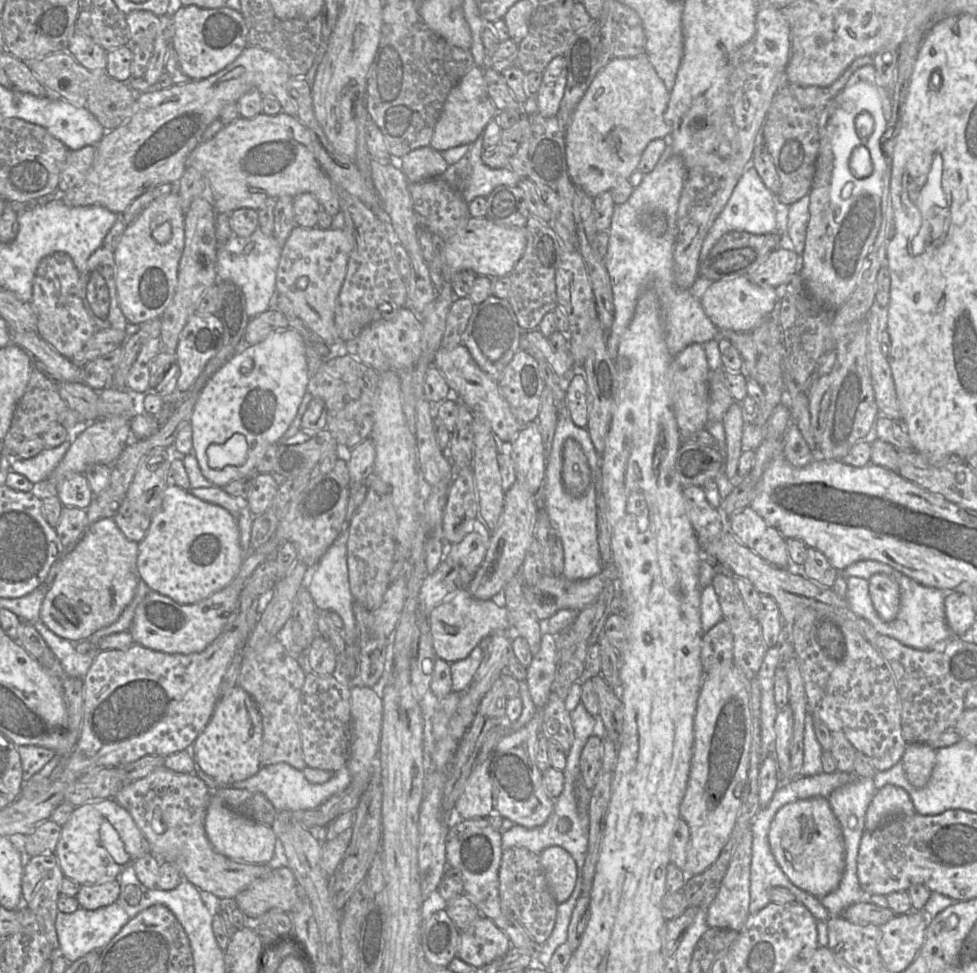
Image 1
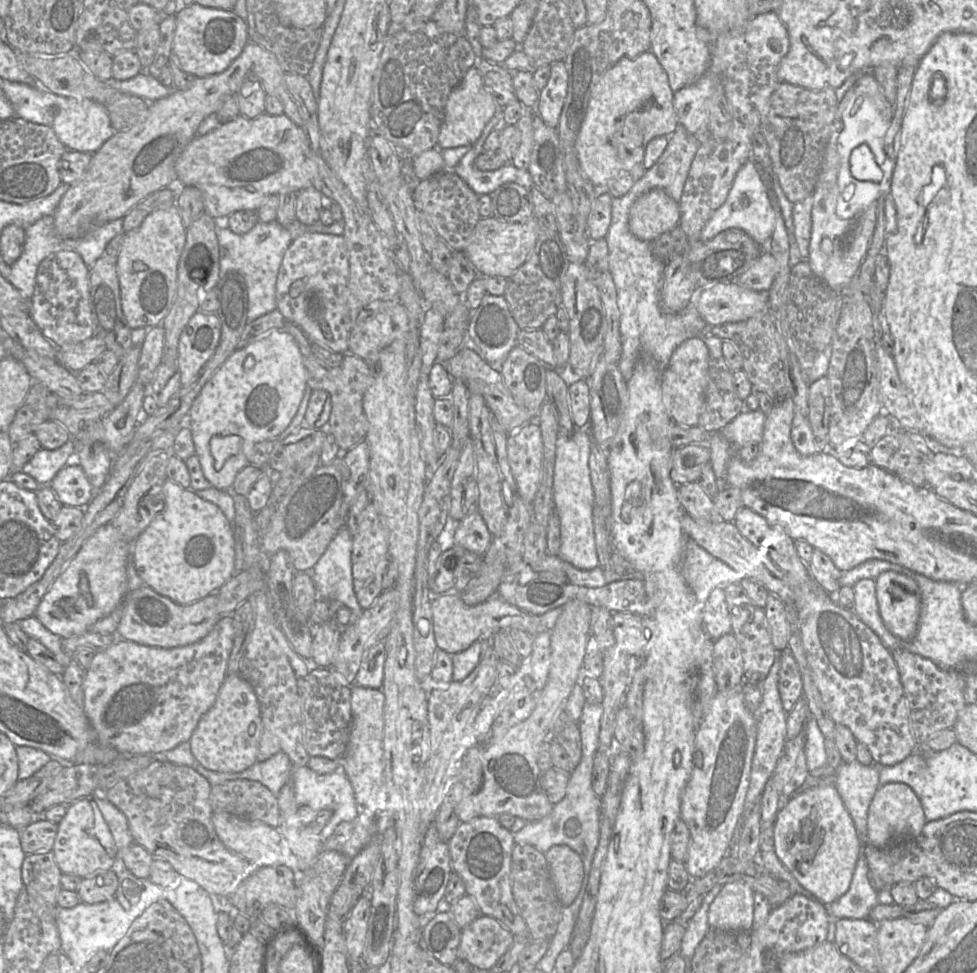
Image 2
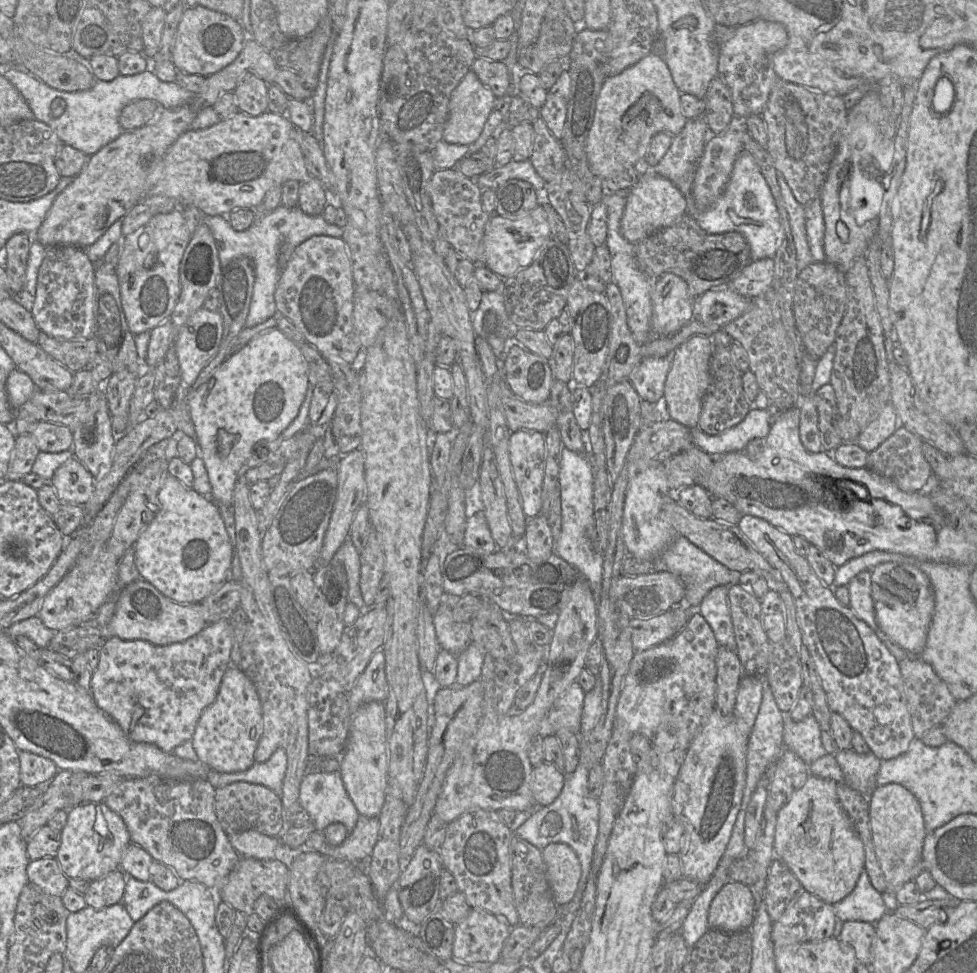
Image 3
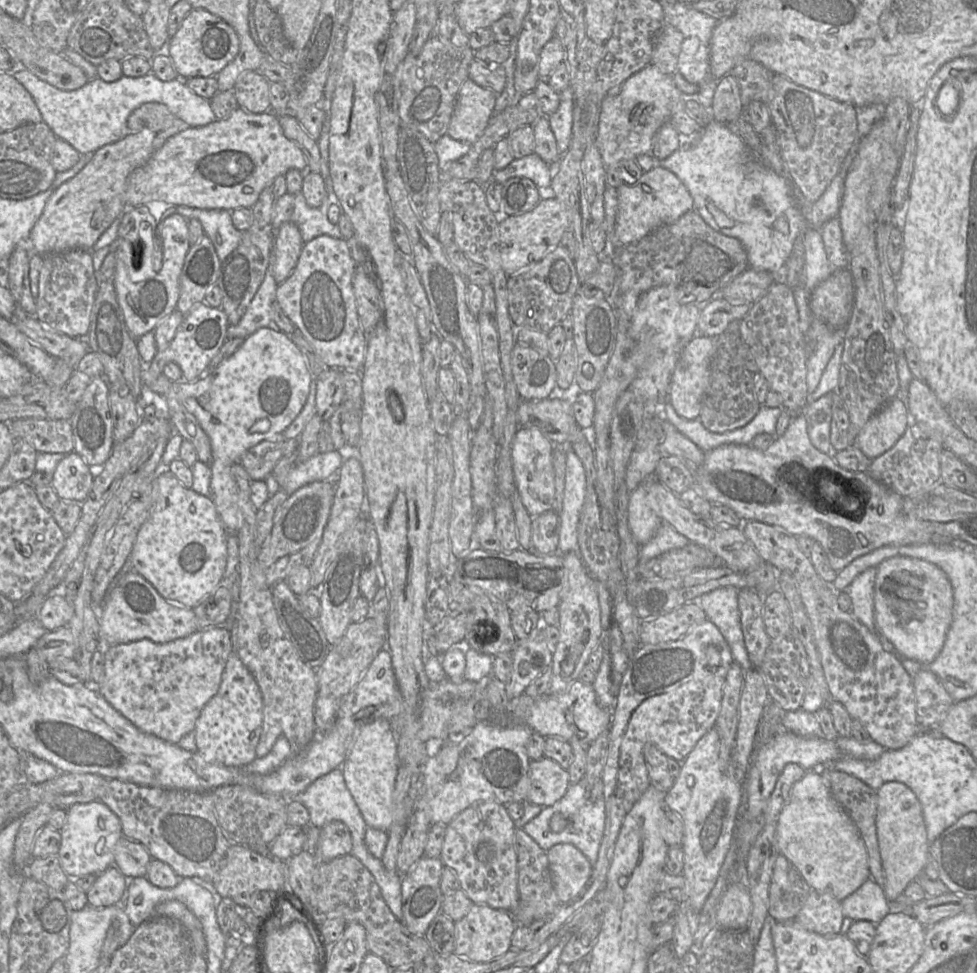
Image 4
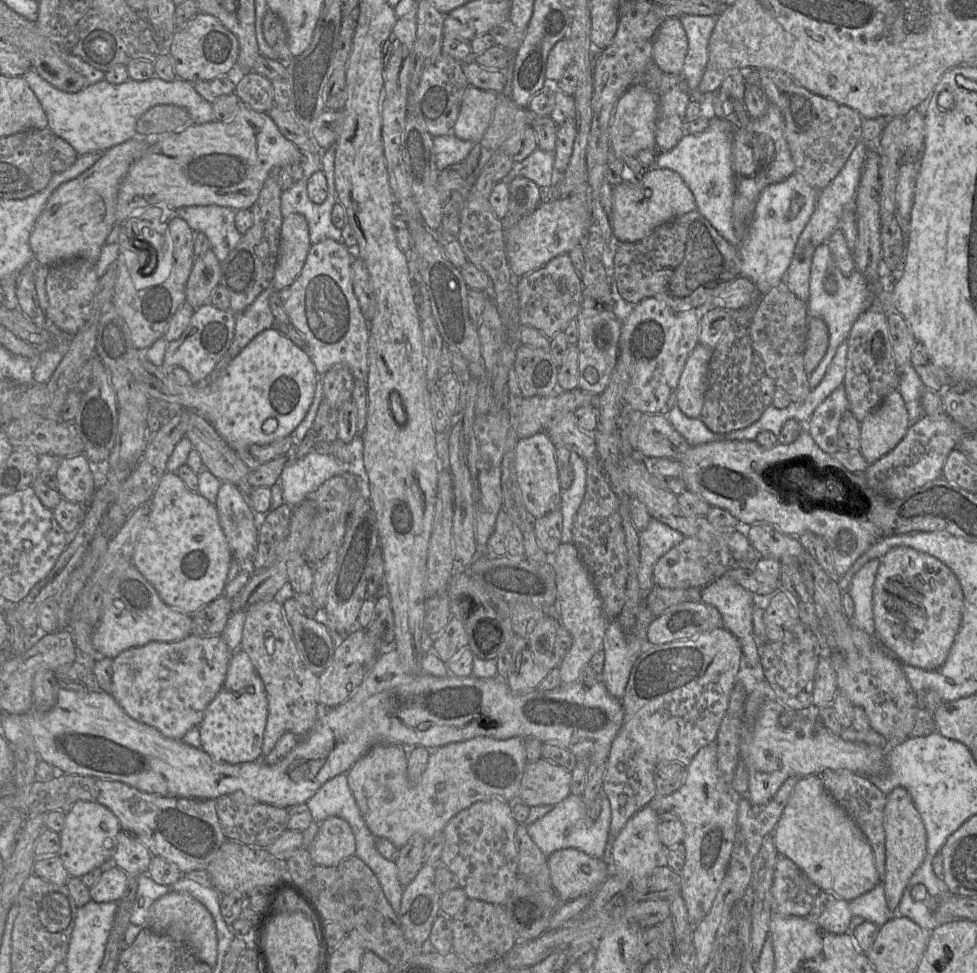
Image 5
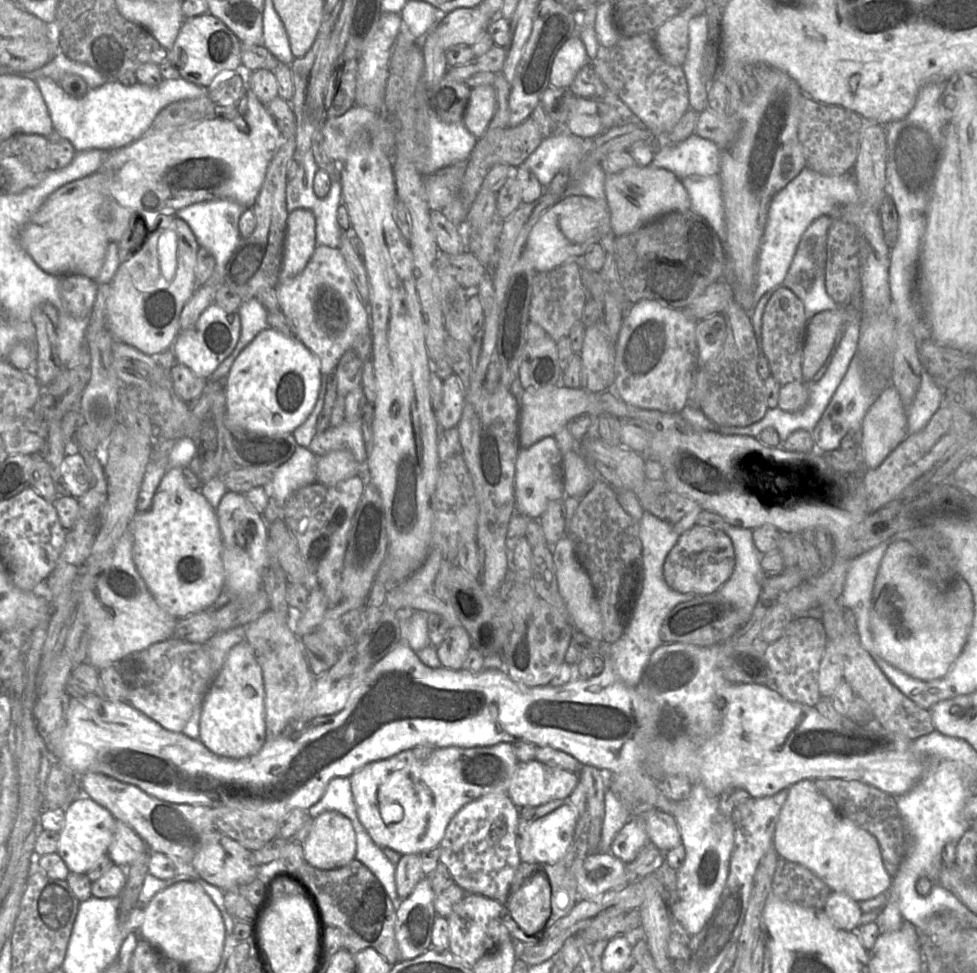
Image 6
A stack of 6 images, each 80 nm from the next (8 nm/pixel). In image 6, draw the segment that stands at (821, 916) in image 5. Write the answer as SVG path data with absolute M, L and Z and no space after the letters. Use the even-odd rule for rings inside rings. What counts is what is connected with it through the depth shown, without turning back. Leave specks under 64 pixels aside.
M833 892L828 897L823 912L836 927L851 932L860 927L859 921L863 915L859 902L846 894L837 892Z

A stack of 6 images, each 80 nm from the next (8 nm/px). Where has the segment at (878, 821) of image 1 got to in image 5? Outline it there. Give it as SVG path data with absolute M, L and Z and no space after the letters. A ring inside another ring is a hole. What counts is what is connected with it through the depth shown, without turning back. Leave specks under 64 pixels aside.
M896 787L887 795L884 810L885 830L885 898L890 911L895 914L902 894L915 871L922 864L926 854L926 829L910 793L903 787Z

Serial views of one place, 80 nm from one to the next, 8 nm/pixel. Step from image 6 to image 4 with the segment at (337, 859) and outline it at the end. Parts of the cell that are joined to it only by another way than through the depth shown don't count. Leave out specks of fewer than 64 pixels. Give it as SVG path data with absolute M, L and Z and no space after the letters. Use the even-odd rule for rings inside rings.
M333 820L320 829L320 836L314 855L324 863L352 851L352 839L348 827L339 820Z

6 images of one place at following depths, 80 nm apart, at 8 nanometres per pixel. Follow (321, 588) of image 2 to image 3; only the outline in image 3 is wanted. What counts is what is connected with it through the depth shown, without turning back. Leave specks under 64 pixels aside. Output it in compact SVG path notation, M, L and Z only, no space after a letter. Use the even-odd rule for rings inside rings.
M348 538L340 546L332 560L341 561L345 567L348 582L348 600L360 610L360 614L370 611L370 607L363 601L360 580L360 557L352 541Z

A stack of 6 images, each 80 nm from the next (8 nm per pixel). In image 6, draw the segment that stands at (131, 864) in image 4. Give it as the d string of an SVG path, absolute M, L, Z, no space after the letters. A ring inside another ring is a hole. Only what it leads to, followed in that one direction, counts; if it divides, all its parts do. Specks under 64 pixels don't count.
M116 821L113 841L108 855L114 865L127 868L149 849L142 838L129 825Z

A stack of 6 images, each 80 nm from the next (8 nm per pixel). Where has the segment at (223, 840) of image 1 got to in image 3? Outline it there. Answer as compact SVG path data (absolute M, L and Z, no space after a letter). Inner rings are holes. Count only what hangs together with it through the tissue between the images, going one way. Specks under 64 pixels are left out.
M256 830L228 836L230 843L242 858L275 859L275 849L280 843L279 837L268 836Z

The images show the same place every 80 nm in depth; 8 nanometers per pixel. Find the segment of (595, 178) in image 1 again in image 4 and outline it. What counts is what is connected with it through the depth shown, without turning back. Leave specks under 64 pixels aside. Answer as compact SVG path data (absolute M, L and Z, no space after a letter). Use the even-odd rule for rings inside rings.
M651 63L629 77L619 87L617 94L607 95L602 101L596 146L606 168L621 161L634 160L641 154L650 153L654 135L668 121L682 137L695 135L702 129L701 123L687 112L685 94L677 88L673 77L662 73Z

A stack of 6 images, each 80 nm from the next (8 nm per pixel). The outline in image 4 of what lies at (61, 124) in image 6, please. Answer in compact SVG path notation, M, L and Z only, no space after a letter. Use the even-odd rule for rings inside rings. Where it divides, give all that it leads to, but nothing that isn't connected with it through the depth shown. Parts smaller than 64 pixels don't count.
M18 67L11 73L32 96L41 113L42 122L49 126L58 139L69 143L81 155L94 154L101 147L135 133L128 128L127 119L133 110L144 103L164 104L187 127L202 127L216 120L210 100L195 94L178 77L172 81L162 81L152 72L141 77L122 75L114 82L96 77L77 90L64 91L39 79L25 68Z

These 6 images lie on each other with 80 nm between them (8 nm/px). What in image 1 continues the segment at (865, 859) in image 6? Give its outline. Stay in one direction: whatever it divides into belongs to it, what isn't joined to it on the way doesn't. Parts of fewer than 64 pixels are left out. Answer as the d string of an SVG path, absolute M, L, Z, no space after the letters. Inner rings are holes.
M828 797L800 799L781 807L771 822L768 839L777 864L800 889L823 898L839 886L845 868L845 847Z

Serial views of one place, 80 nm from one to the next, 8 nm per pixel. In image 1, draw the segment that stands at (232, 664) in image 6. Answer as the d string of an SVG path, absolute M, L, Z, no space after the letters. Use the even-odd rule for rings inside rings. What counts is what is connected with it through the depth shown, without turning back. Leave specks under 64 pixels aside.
M239 685L225 692L219 699L214 713L199 734L190 751L199 767L219 786L246 780L261 768L262 718L252 697Z

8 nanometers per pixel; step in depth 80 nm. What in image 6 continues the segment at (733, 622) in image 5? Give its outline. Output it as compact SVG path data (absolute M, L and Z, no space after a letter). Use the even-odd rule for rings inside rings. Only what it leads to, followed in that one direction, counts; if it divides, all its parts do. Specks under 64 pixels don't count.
M730 525L725 532L731 539L733 545L735 565L730 577L716 592L736 608L741 617L741 626L743 626L752 616L759 594L762 591L762 584L766 574L761 567L762 555L753 542L753 530Z

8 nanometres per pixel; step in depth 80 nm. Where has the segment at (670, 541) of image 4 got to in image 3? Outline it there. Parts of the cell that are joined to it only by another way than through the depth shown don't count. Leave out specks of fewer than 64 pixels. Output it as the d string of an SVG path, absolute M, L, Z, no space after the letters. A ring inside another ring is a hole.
M677 536L657 562L658 569L667 569L683 579L685 583L684 604L696 610L711 589L717 586L738 584L741 575L740 572L728 569L683 536Z

